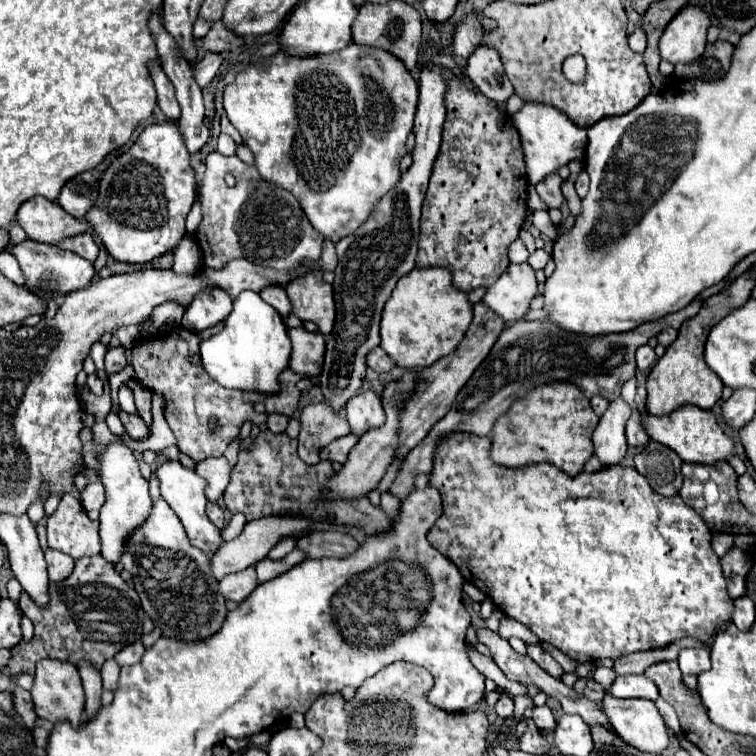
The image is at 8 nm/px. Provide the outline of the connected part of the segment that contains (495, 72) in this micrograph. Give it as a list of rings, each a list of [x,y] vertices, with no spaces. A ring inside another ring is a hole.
[[[482,44],[468,58],[466,74],[474,86],[494,102],[506,102],[514,94],[514,86],[504,74],[502,60],[494,48]]]

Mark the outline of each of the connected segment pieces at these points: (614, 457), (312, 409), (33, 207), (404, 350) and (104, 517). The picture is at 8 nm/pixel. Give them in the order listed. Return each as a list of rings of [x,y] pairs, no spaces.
[[[620,396],[612,400],[604,416],[600,418],[592,438],[594,438],[594,454],[602,460],[604,466],[618,464],[626,454],[626,436],[624,426],[632,414],[632,406]]]
[[[328,402],[308,404],[300,414],[302,430],[298,436],[300,458],[308,464],[318,462],[318,450],[336,438],[350,434],[350,424],[344,412],[336,412]]]
[[[42,196],[26,200],[16,214],[16,222],[24,228],[30,240],[44,244],[58,244],[66,236],[76,236],[86,232],[90,226],[84,220],[76,220],[66,214],[56,202]]]
[[[414,268],[398,280],[382,314],[380,348],[396,362],[396,366],[416,370],[454,352],[472,322],[472,304],[464,292],[452,286],[452,276],[444,268]]]
[[[112,442],[106,444],[102,452],[96,454],[98,460],[98,476],[106,490],[106,502],[100,510],[100,540],[102,540],[102,556],[108,562],[118,562],[122,554],[122,546],[126,536],[138,528],[148,518],[152,498],[148,494],[148,482],[142,478],[138,462],[134,458],[132,448],[128,448],[124,442]]]

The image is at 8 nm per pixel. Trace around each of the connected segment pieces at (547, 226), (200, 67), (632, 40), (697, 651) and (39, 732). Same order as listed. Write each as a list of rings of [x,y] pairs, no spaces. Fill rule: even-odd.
[[[544,210],[532,212],[532,222],[534,222],[534,226],[536,226],[540,232],[544,232],[550,240],[556,240],[556,226],[550,222],[548,212],[544,212]]]
[[[206,54],[204,60],[200,60],[194,68],[192,68],[192,74],[194,74],[194,80],[200,88],[208,86],[212,82],[212,78],[216,76],[220,64],[222,64],[222,56],[220,54]]]
[[[638,28],[638,30],[634,30],[634,32],[630,34],[628,44],[630,44],[630,48],[632,48],[634,52],[644,52],[644,50],[646,50],[646,34],[642,32],[642,28]]]
[[[686,648],[678,656],[678,664],[682,674],[700,674],[710,668],[710,652],[708,648]]]
[[[42,720],[42,726],[40,726],[40,724],[36,724],[36,726],[34,726],[34,730],[32,730],[34,744],[36,744],[36,746],[40,746],[40,748],[44,748],[44,746],[46,746],[46,738],[48,738],[50,730],[52,730],[52,722],[48,722],[48,720]]]

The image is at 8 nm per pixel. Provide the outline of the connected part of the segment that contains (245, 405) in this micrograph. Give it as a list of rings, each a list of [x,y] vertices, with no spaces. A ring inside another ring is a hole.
[[[220,324],[214,328],[208,328],[204,332],[190,332],[182,326],[138,342],[128,352],[124,348],[110,348],[106,352],[106,372],[114,374],[128,366],[128,354],[132,356],[132,368],[134,368],[134,380],[144,384],[146,388],[154,388],[164,398],[164,418],[174,432],[178,446],[182,454],[190,456],[194,462],[202,462],[210,456],[224,454],[228,442],[240,432],[240,426],[244,422],[260,424],[268,418],[268,410],[292,416],[300,402],[300,392],[296,388],[296,382],[300,380],[296,372],[290,368],[282,370],[278,376],[282,390],[276,394],[262,394],[262,392],[238,392],[222,388],[218,382],[214,382],[206,370],[202,368],[198,346],[204,338],[216,334],[220,330]],[[262,402],[266,406],[266,412],[260,414],[254,410],[254,404]],[[210,418],[216,418],[216,426],[210,428]]]

